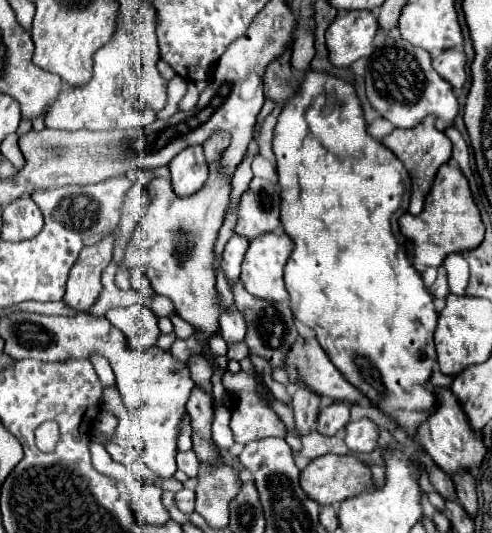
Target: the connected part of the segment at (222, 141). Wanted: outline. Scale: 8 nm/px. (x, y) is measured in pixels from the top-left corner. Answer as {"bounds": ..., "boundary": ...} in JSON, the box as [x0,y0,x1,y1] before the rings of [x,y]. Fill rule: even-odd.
{"bounds":[203,131,229,163],"boundary":[[[225,131],[211,135],[211,139],[207,139],[207,143],[203,143],[207,163],[215,163],[227,147],[229,147],[229,135]]]}

